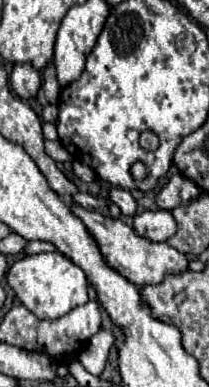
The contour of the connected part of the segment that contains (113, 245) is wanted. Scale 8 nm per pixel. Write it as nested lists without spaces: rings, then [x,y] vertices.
[[[71,202],[69,208],[85,224],[87,232],[91,234],[91,238],[99,246],[99,250],[103,254],[103,260],[113,270],[117,270],[121,276],[131,280],[133,284],[137,284],[137,286],[159,284],[163,280],[163,276],[167,276],[171,272],[181,272],[181,270],[187,268],[187,258],[181,252],[177,252],[175,248],[171,248],[167,242],[151,242],[145,236],[139,236],[123,220],[103,216],[103,214],[95,212],[95,210],[87,210],[87,208],[83,208],[75,202]]]

